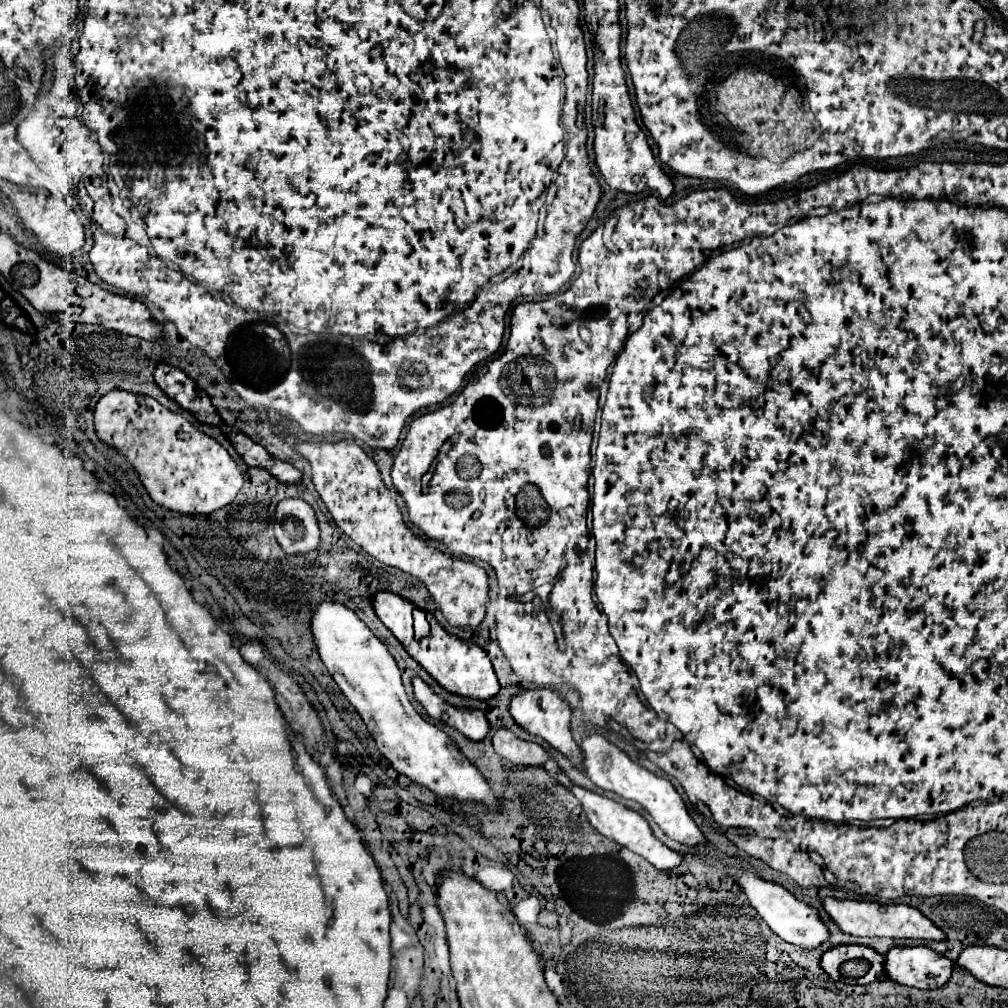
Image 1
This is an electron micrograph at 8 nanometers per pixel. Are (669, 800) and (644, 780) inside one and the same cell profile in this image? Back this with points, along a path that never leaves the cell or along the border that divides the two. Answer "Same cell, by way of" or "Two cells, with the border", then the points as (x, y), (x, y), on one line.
Same cell, by way of (657, 789)

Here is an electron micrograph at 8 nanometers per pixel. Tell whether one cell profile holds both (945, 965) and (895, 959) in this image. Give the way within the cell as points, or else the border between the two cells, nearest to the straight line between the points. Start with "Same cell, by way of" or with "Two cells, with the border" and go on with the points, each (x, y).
Same cell, by way of (938, 963), (915, 955)

